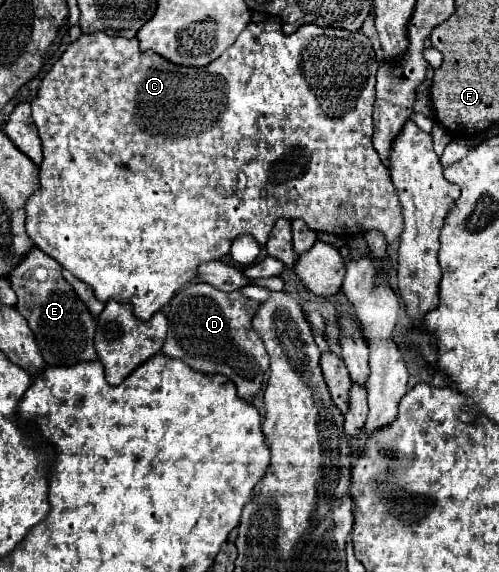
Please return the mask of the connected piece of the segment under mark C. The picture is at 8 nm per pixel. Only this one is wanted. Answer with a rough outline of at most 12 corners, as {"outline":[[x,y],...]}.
{"outline":[[362,32],[82,34],[26,232],[140,320],[278,218],[402,234]]}

